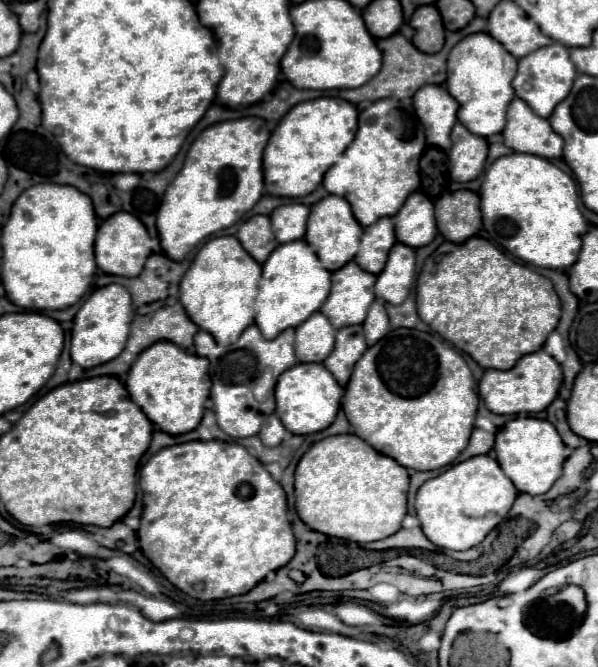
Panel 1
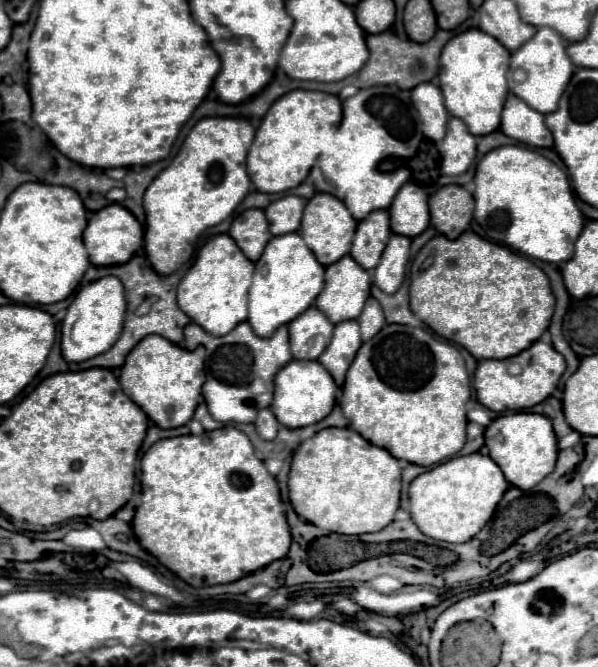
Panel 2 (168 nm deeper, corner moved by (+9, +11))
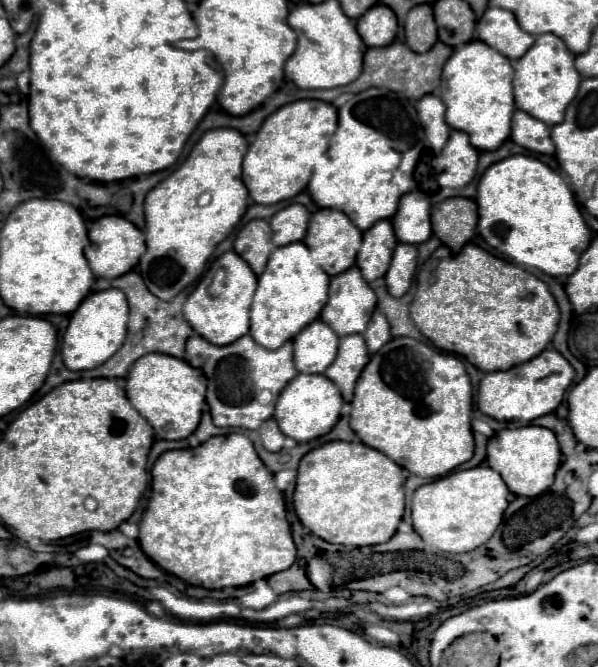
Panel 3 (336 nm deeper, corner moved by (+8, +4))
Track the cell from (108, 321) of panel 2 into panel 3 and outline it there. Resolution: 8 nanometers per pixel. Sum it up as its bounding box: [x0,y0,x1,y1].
[62,289,128,371]

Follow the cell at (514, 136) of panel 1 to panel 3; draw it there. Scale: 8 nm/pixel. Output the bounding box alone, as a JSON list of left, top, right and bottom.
[510,111,554,155]

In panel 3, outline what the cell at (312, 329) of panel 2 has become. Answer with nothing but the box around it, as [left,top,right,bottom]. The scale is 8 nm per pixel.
[294,319,340,373]

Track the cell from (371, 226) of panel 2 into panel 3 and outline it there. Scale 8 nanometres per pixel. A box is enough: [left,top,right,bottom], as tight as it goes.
[356,221,398,283]

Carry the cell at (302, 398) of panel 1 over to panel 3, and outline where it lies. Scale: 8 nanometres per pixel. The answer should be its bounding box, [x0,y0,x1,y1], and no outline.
[274,375,342,443]

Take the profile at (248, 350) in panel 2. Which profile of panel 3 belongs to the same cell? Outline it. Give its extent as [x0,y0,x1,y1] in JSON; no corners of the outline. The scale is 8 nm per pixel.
[186,335,298,429]

